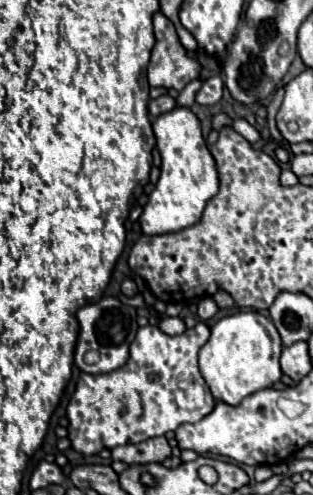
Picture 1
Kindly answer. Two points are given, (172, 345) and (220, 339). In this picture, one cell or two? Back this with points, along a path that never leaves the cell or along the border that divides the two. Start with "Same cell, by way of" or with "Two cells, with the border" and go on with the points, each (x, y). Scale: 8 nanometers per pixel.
Two cells, with the border (205, 384), (205, 381), (201, 376), (201, 371), (198, 367), (198, 353), (199, 350), (209, 341), (210, 327)

